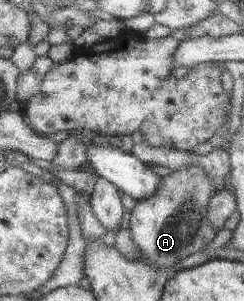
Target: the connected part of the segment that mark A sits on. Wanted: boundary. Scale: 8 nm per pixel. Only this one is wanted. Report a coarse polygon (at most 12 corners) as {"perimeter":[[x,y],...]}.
{"perimeter":[[206,169],[166,175],[129,229],[142,260],[169,269],[221,232]]}

